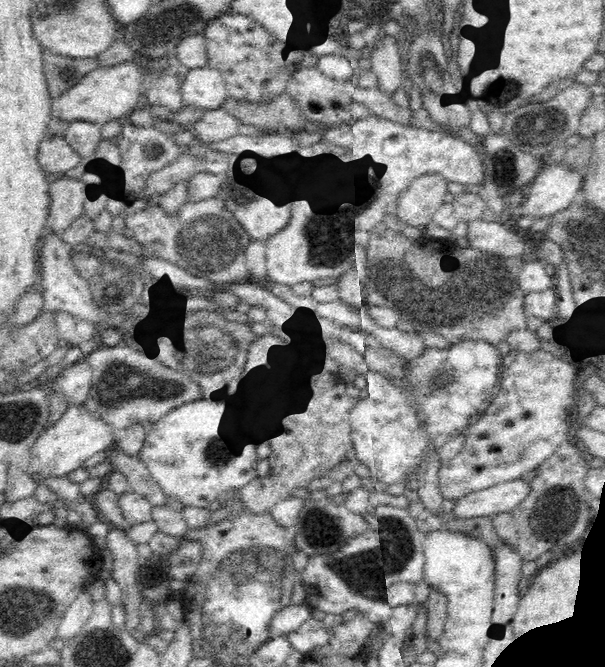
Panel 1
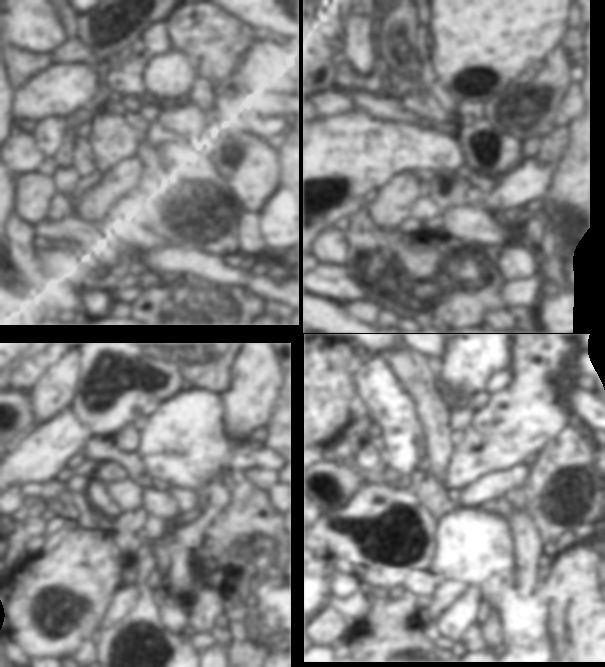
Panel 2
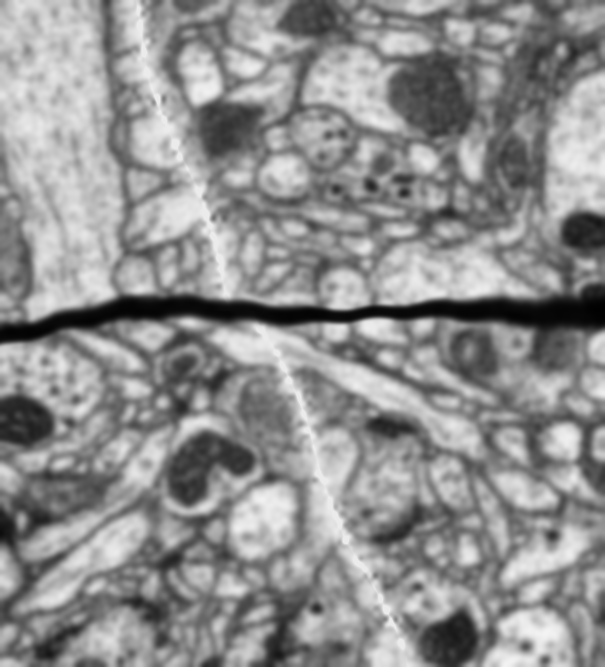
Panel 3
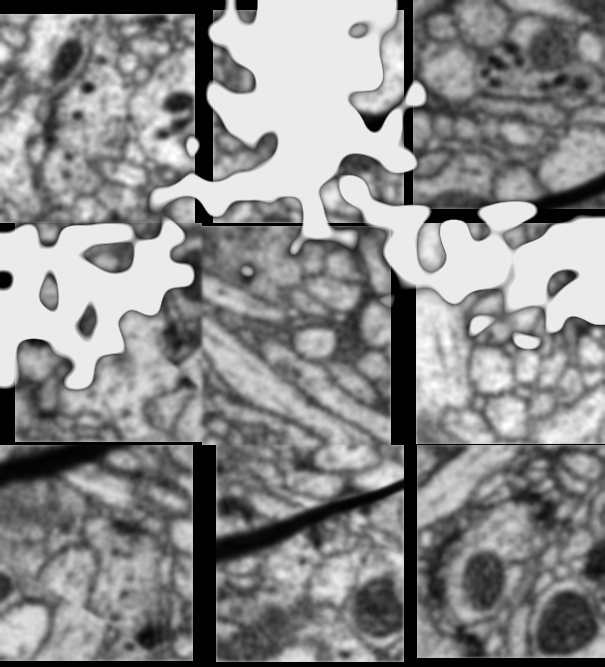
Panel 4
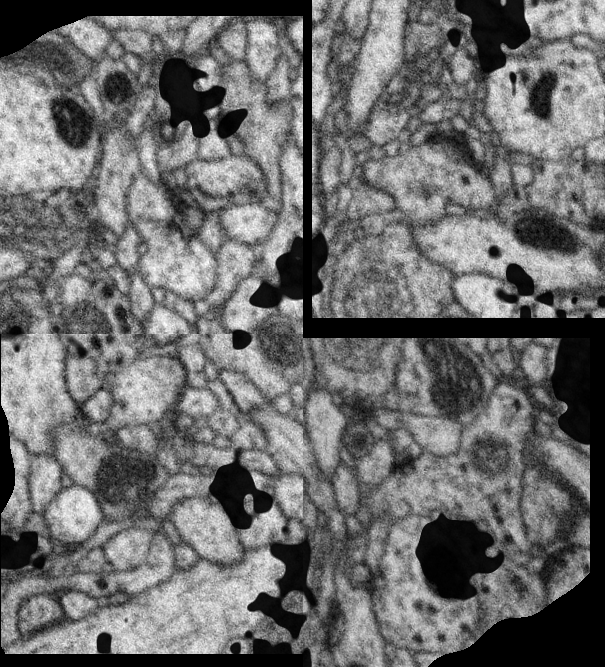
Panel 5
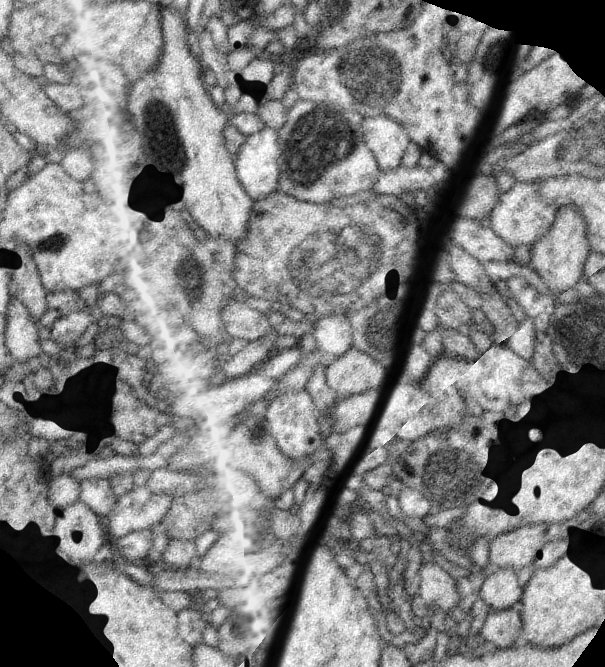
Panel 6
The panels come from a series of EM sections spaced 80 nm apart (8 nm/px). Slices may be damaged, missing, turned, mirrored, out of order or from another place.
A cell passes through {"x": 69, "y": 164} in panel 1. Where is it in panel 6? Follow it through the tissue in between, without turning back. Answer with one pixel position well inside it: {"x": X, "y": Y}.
{"x": 521, "y": 216}

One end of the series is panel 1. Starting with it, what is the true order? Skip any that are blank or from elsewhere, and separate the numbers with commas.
1, 2, 3, 4, 5, 6

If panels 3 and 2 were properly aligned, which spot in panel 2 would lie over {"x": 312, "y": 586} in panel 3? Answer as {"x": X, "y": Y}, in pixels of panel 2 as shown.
{"x": 231, "y": 491}

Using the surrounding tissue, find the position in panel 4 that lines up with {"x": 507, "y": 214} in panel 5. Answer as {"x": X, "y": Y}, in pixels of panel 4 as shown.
{"x": 94, "y": 35}

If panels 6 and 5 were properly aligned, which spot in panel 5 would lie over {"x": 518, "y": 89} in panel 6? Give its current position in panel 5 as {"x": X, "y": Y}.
{"x": 361, "y": 605}

